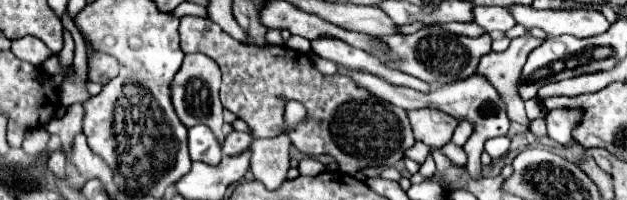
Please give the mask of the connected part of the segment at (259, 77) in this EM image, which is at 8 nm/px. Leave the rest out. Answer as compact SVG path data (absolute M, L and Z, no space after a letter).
M183 16L179 34L185 54L203 52L219 64L223 72L221 104L251 128L253 138L271 138L283 132L285 104L277 98L285 96L307 106L305 120L291 130L291 142L303 154L333 156L343 172L357 172L369 166L393 166L415 142L405 110L375 98L365 88L357 88L351 78L339 74L323 76L303 52L289 50L287 46L257 48L243 44L209 18L199 16Z

